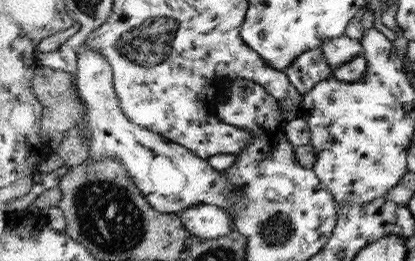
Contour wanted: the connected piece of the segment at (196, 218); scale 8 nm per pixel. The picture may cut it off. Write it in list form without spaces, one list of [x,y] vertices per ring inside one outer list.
[[[195,204],[182,213],[183,222],[193,234],[208,240],[219,239],[233,230],[233,215],[211,204]]]

